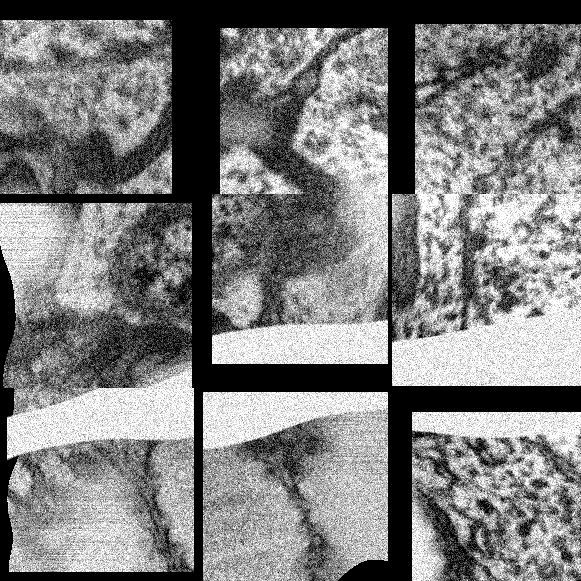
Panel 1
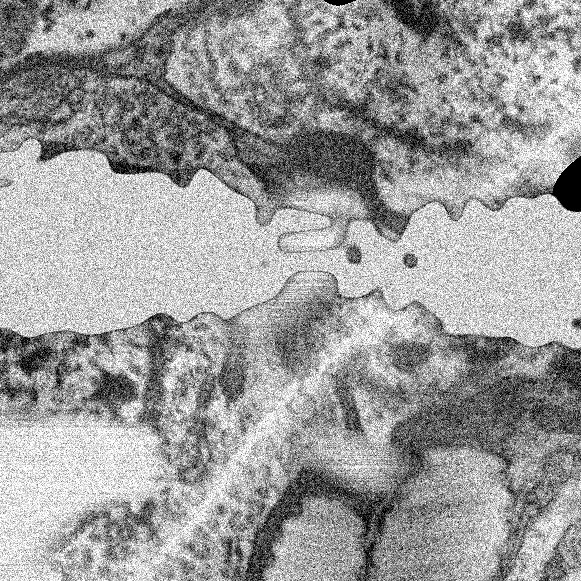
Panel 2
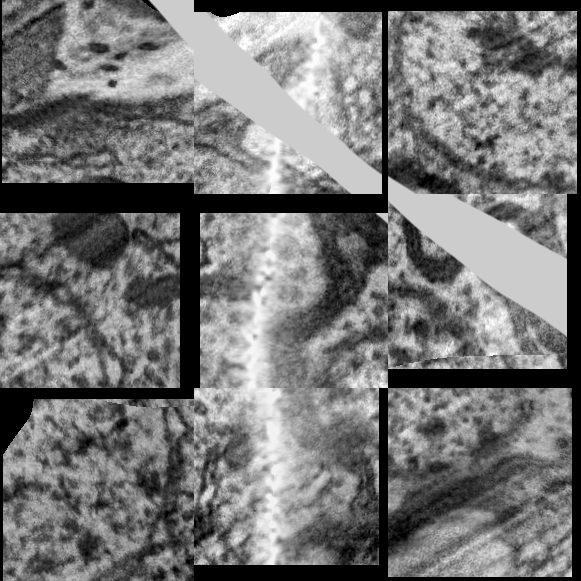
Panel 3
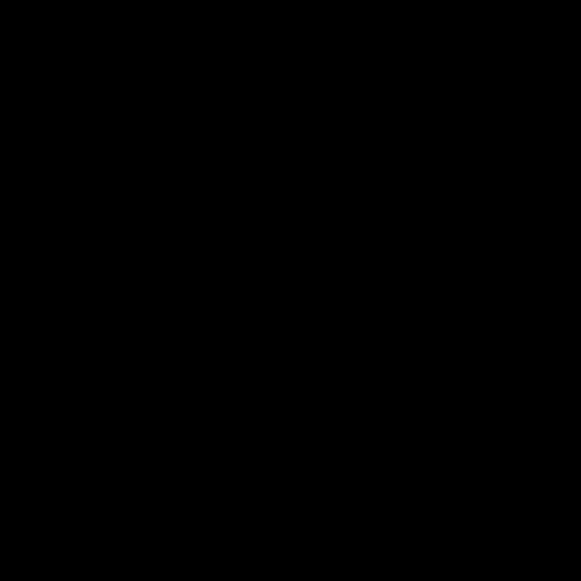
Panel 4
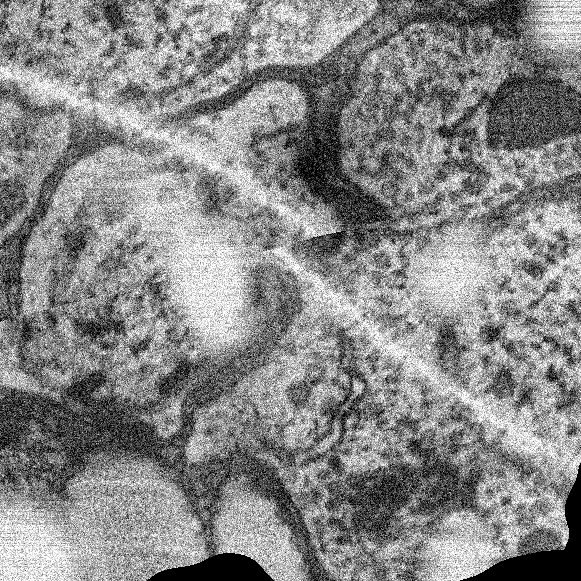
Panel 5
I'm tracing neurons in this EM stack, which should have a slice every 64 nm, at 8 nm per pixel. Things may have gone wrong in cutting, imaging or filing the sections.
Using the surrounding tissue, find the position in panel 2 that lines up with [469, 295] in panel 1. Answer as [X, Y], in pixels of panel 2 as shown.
[160, 407]

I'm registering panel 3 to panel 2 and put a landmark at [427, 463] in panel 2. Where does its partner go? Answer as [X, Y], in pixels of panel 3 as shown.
[431, 518]

